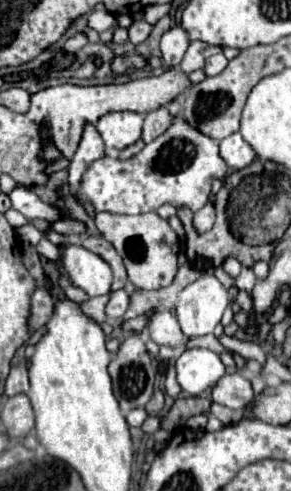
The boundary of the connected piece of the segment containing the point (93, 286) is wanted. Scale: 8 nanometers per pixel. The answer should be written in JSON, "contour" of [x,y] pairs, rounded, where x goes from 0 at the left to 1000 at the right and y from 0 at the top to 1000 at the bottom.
{"contour":[[[230,489],[216,497],[216,542],[230,550],[230,566],[251,582],[292,591],[306,603],[368,599],[388,574],[388,558],[375,538],[347,530],[347,521],[306,513],[278,497]]]}

